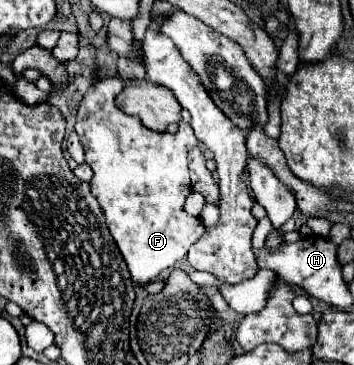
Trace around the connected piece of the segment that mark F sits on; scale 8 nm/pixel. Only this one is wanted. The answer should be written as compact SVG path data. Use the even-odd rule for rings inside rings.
M118 76L92 84L90 92L96 92L98 98L90 104L80 102L76 132L86 152L86 164L94 170L90 190L106 216L108 230L128 264L132 280L144 284L182 260L206 230L200 218L184 210L184 200L192 192L188 150L200 142L184 128L174 134L158 134L148 130L140 118L124 114L116 106L116 96L122 90L124 82Z

